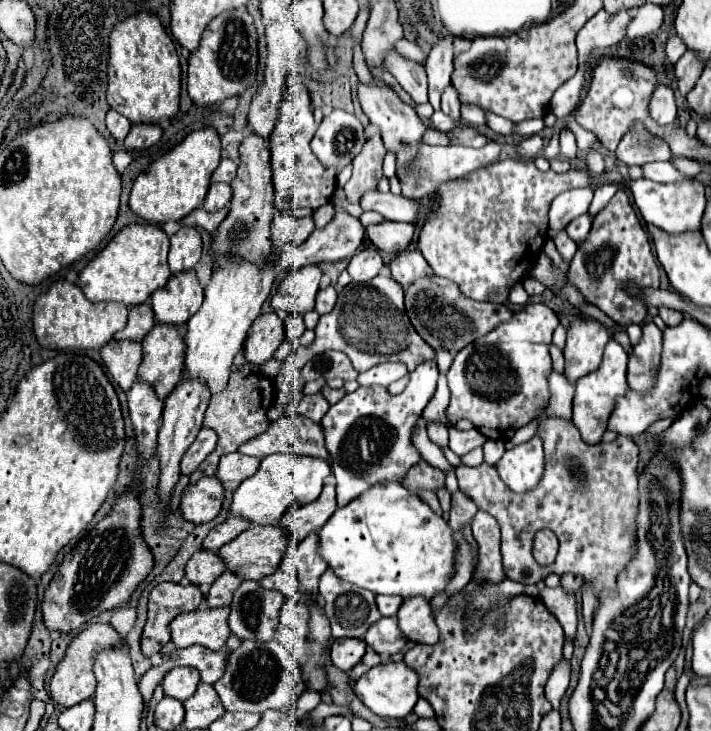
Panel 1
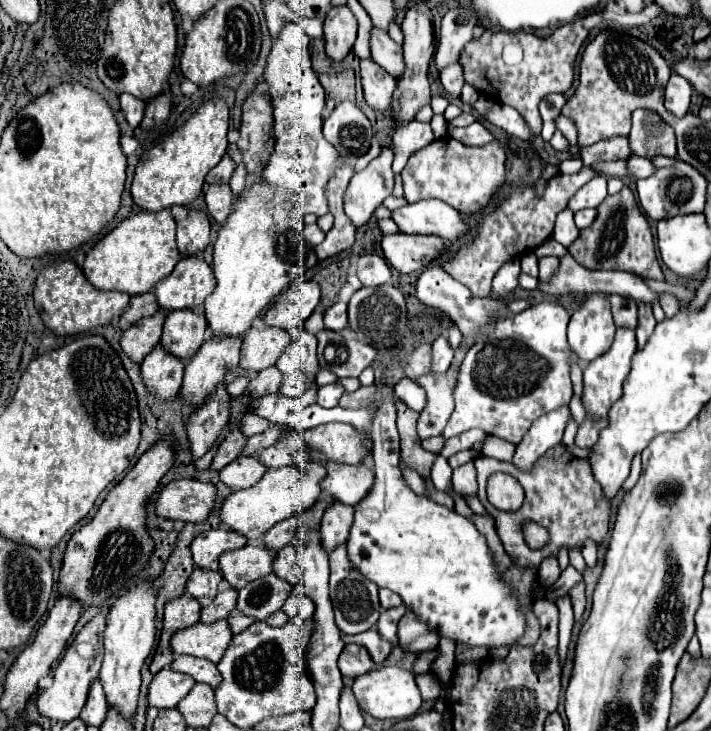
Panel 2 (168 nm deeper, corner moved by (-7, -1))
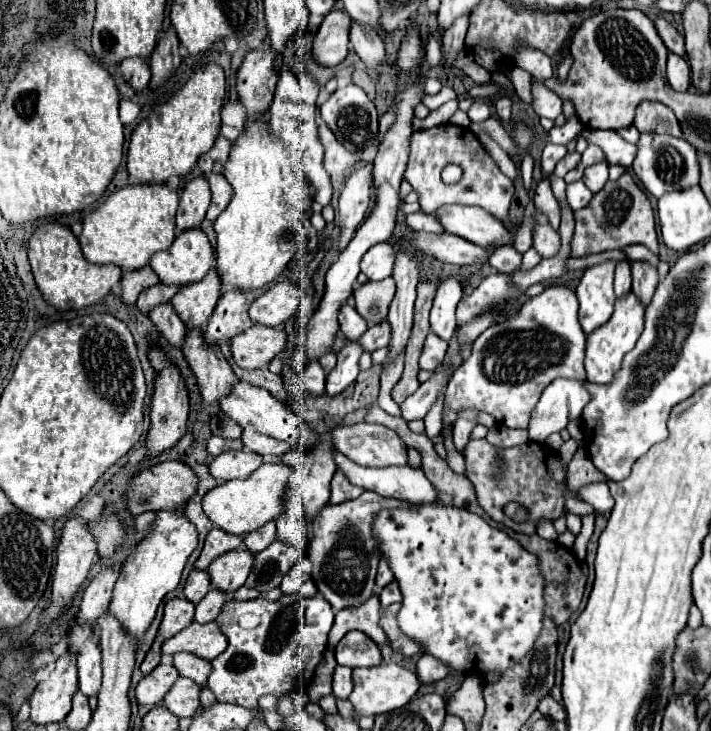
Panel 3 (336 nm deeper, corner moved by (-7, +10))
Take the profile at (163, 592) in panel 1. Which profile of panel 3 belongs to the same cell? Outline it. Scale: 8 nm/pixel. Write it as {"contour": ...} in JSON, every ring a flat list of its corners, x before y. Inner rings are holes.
{"contour":[[175,597,175,599,169,599,165,603,165,617,161,621,161,627,159,627,159,633,157,633,155,643,151,647,151,653,147,653,147,661,145,663,155,663,157,665,161,643,165,639,177,635,189,623,193,623,193,613,195,613,195,605,191,601,187,601,187,599]]}

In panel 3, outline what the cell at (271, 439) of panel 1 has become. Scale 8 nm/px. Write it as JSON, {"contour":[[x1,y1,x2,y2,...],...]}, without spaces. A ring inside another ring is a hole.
{"contour":[[361,421,353,425,337,425,329,433,335,449,359,465,407,465,407,451,403,441,397,433,383,425]]}

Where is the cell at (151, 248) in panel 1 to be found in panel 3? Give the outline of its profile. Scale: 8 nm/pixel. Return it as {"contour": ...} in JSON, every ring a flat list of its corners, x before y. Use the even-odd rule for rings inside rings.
{"contour":[[163,183,127,185,115,191,83,221,79,243,85,259,93,265,117,265,123,271,143,269,157,251,167,251,173,245,177,203,177,193]]}

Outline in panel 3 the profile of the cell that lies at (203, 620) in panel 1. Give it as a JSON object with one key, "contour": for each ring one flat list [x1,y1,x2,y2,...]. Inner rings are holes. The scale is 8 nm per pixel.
{"contour":[[193,621,187,629,183,629,181,633,163,643,163,655,175,655,179,651,187,651,205,657,207,661,213,661,217,655,225,651,225,647,227,637,221,635,217,621,205,625]]}

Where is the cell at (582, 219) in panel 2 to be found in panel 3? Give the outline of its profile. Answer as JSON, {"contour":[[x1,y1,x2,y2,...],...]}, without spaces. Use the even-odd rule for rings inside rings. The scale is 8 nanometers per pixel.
{"contour":[[575,181,575,183,567,185,567,201,573,211,583,209,591,201,591,197,593,197,593,193,583,185,583,181]]}

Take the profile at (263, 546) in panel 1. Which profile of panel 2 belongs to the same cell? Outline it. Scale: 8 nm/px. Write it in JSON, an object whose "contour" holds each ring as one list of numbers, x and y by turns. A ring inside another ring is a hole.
{"contour":[[247,544,241,550,225,552,219,560,219,570,231,588,241,590,251,580,267,576,273,570,273,552,265,546]]}

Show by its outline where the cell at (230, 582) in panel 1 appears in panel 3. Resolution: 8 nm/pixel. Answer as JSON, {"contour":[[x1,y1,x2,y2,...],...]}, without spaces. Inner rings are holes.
{"contour":[[211,589,211,591,197,603,195,621,199,621,199,623,215,621,225,601,227,601,227,595,221,593,221,589]]}

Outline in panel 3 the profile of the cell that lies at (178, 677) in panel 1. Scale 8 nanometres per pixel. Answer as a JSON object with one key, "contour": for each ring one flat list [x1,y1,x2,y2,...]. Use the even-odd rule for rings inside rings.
{"contour":[[161,663,157,665,149,675,145,675,137,689,135,689,135,695,137,695,137,701,141,705,161,705,165,693,171,689,173,681,177,681,179,673,177,669,173,669,171,663]]}

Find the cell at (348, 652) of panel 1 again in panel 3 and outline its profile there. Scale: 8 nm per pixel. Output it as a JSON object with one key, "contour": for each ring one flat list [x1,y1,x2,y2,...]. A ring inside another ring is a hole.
{"contour":[[361,631,347,633,335,647,335,659,339,665,355,667,373,667,381,663,379,647]]}

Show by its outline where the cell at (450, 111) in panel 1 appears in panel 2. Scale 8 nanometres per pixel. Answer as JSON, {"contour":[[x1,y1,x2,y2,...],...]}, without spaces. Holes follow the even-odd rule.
{"contour":[[453,62,453,64,449,64,447,68,441,70,441,84,453,98,459,98,461,88,465,84,463,82,463,68,461,68,459,62]]}

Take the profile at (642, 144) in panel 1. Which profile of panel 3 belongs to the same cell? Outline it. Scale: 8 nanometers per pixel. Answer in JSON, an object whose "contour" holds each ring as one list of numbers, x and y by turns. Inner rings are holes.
{"contour":[[641,101,633,125,639,133,669,133,673,137,681,137,675,113,657,101]]}

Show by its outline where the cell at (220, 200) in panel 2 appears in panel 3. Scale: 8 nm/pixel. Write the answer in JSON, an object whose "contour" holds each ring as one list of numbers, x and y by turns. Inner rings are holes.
{"contour":[[209,175,209,187,211,187,211,193,213,193,213,201,211,201,211,207,207,211,207,219,215,221,215,217,229,205,231,201,231,185,229,181,225,181,223,175]]}

